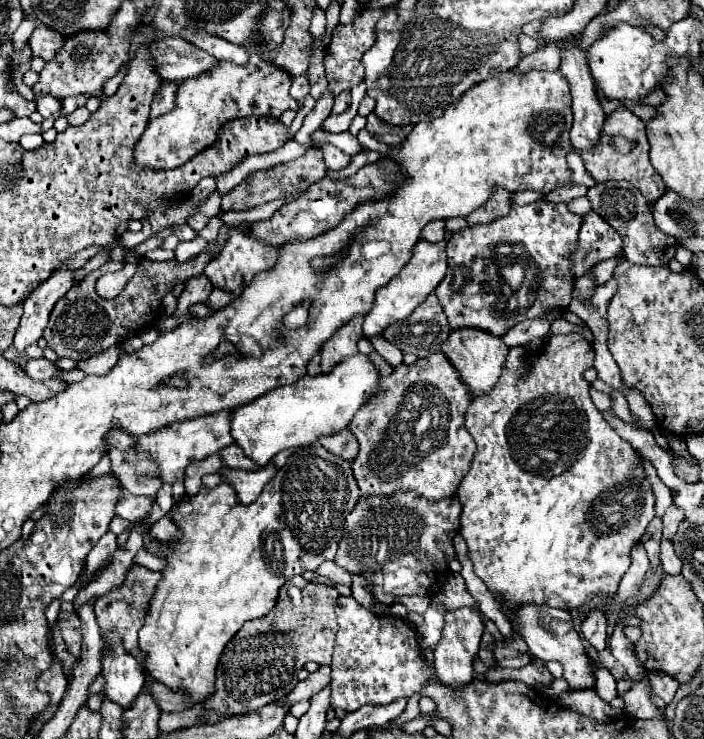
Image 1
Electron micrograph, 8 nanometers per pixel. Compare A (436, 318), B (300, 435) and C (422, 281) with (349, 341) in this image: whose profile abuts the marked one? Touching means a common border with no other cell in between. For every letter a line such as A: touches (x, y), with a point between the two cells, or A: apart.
A: apart
B: touches (338, 363)
C: touches (362, 325)

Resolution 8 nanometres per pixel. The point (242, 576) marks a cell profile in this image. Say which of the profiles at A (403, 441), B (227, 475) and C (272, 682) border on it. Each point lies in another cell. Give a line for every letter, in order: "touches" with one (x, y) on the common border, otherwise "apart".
A: touches (355, 479)
B: touches (255, 498)
C: touches (240, 629)

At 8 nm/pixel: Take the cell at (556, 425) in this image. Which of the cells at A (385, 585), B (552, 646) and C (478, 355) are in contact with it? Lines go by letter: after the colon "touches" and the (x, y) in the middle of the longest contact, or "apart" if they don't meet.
A: touches (460, 513)
B: touches (540, 604)
C: touches (492, 387)

